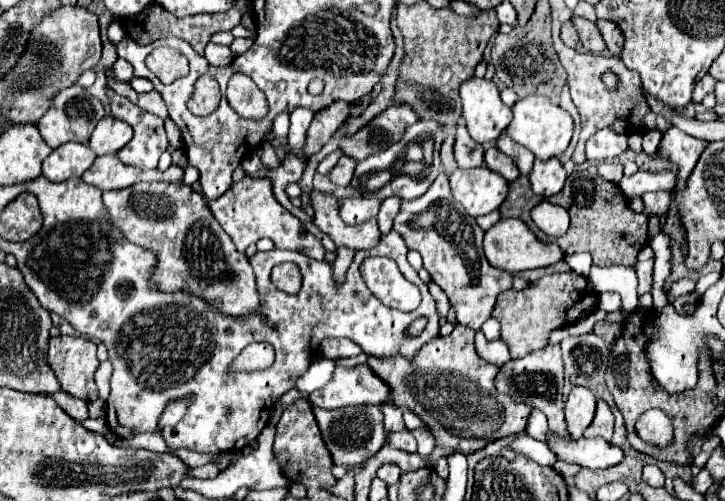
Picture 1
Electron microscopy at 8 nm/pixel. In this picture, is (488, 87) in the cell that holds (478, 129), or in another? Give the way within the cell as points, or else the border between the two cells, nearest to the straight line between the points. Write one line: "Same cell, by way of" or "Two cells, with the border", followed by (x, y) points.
Same cell, by way of (483, 108)

